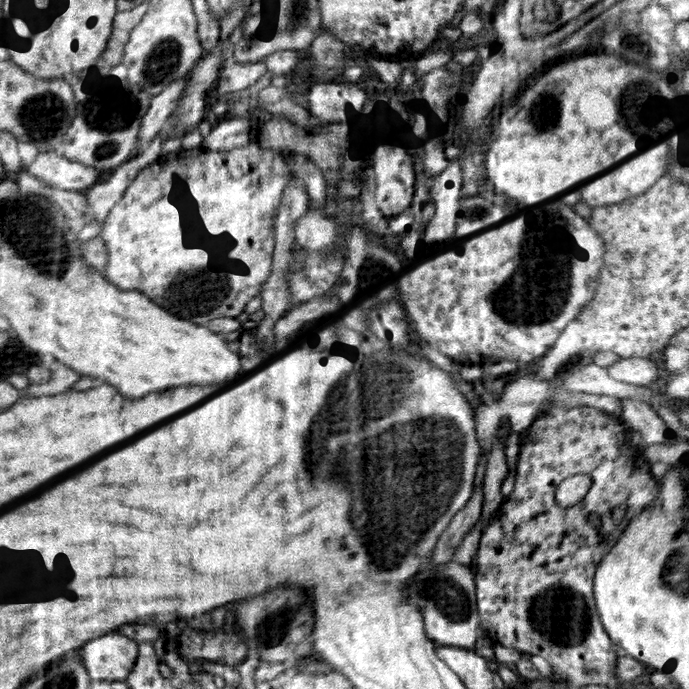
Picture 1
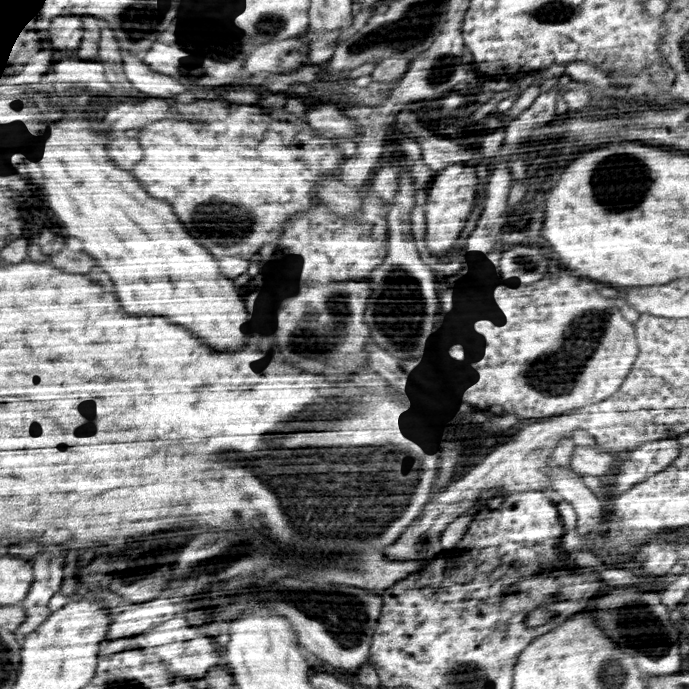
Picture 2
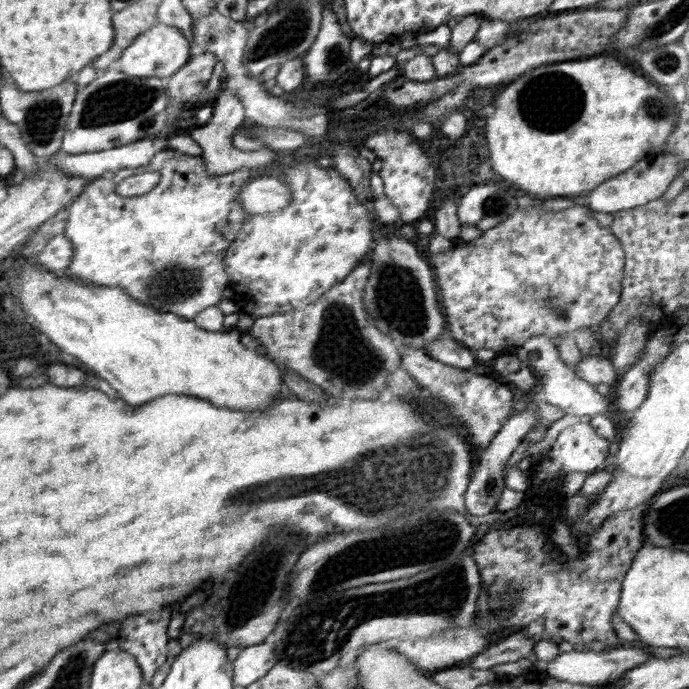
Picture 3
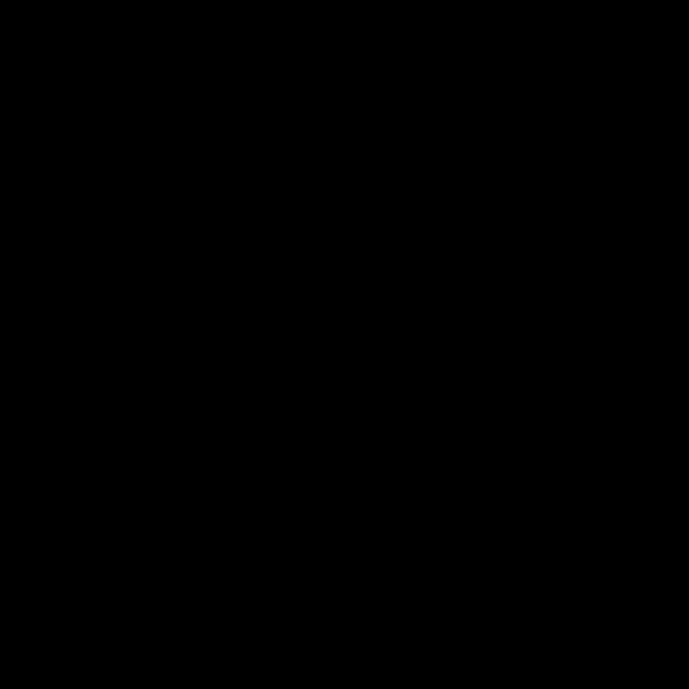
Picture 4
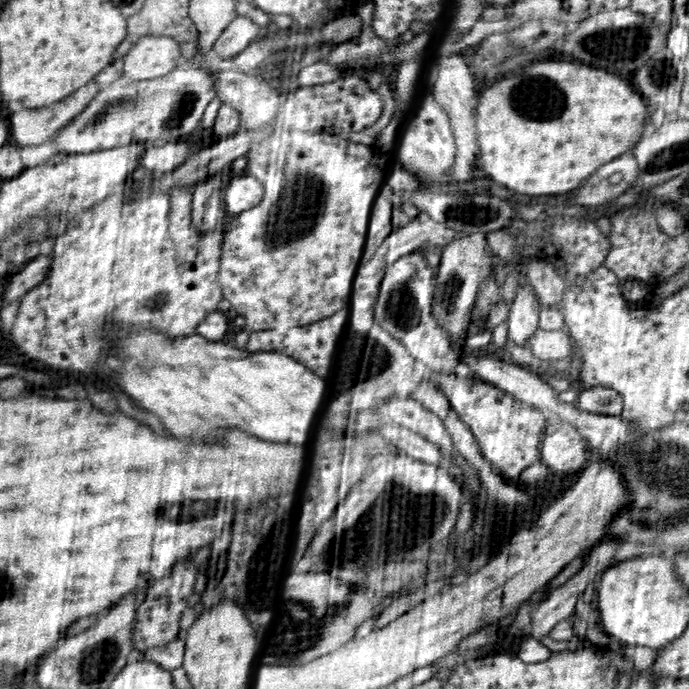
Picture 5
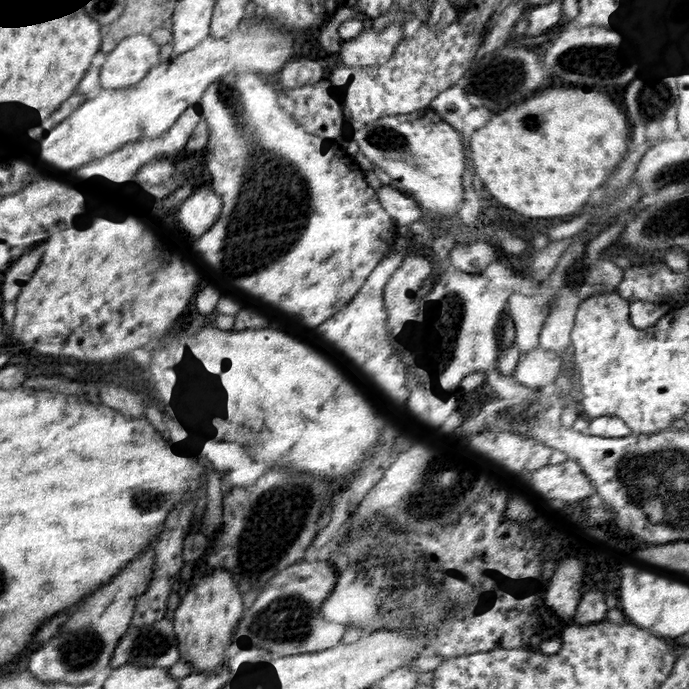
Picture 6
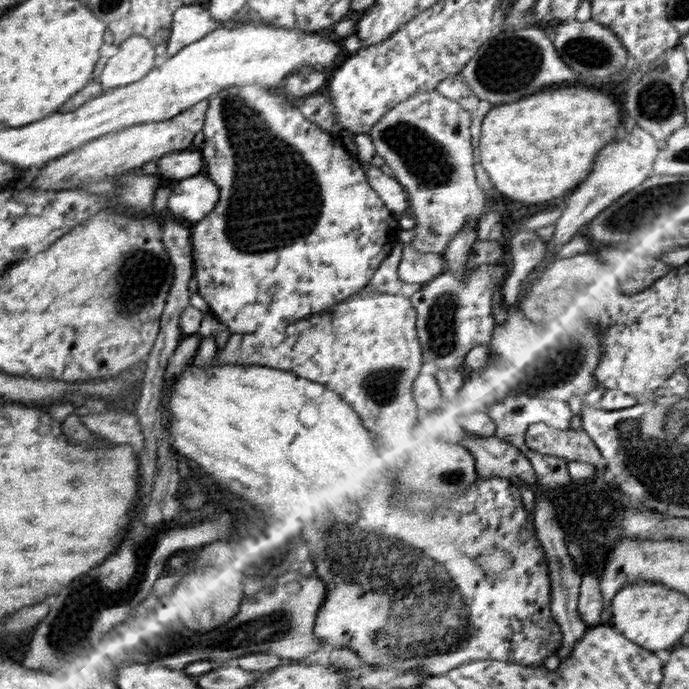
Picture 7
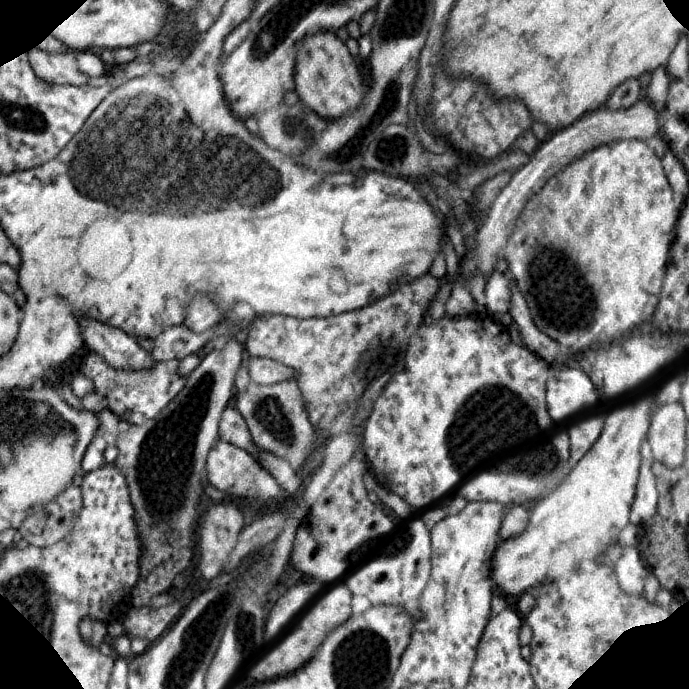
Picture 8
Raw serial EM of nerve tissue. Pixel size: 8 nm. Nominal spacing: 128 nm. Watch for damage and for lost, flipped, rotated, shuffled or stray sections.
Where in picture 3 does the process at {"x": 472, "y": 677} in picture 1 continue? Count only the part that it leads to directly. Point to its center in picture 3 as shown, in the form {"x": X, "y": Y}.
{"x": 462, "y": 681}

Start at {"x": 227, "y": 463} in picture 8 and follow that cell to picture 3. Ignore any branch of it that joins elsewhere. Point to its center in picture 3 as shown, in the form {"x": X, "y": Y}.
{"x": 594, "y": 369}

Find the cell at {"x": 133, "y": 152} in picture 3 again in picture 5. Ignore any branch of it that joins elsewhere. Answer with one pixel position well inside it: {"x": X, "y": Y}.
{"x": 160, "y": 159}

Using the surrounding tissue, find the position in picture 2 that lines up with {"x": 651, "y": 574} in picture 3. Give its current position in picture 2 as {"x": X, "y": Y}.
{"x": 556, "y": 659}

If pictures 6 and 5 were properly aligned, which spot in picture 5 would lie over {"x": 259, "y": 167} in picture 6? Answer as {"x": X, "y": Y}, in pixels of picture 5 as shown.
{"x": 282, "y": 160}

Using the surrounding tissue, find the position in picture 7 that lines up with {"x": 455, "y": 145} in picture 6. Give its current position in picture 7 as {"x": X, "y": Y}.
{"x": 463, "y": 133}

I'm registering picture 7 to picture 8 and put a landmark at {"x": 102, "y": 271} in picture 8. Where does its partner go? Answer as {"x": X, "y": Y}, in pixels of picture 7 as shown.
{"x": 507, "y": 544}

